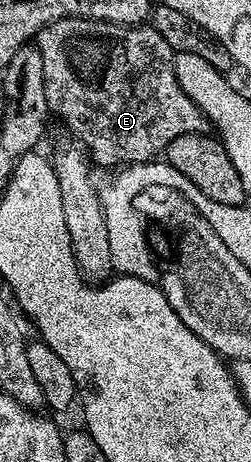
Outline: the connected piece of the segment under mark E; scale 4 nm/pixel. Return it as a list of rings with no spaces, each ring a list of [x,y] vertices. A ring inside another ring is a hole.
[[[69,18],[55,21],[49,27],[43,28],[35,36],[35,44],[43,57],[43,69],[45,70],[45,83],[47,85],[46,97],[50,112],[56,117],[58,115],[65,122],[65,127],[69,130],[68,134],[91,153],[92,162],[96,166],[98,163],[99,166],[105,167],[101,169],[120,169],[131,163],[148,163],[156,160],[165,152],[167,145],[171,145],[171,141],[175,141],[175,137],[200,135],[210,130],[209,120],[205,118],[205,114],[199,109],[199,105],[195,105],[195,101],[191,101],[191,97],[187,97],[187,93],[183,93],[183,89],[175,77],[175,65],[173,64],[175,52],[171,49],[171,45],[167,45],[167,41],[163,41],[163,37],[159,37],[159,33],[152,25],[125,26],[123,24],[105,23],[103,20]]]

